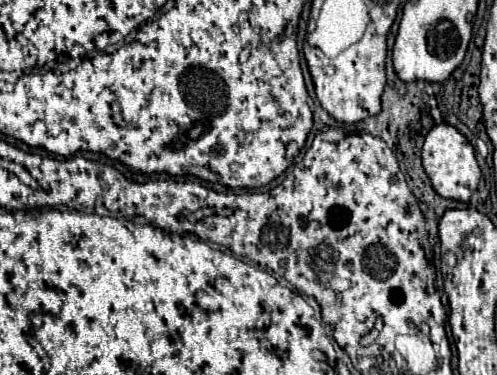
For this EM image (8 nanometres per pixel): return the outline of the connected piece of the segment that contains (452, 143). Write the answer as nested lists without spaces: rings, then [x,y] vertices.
[[[451,124],[433,126],[425,136],[421,156],[423,156],[423,168],[431,178],[431,184],[439,196],[467,202],[471,194],[477,190],[477,184],[481,180],[481,170],[475,160],[475,150],[455,126]]]

